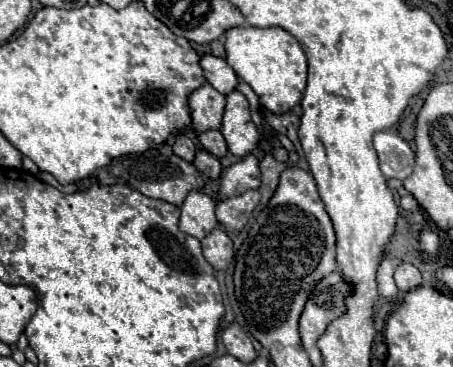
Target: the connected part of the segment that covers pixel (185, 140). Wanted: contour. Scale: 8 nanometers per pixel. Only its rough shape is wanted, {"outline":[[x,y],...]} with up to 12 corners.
{"outline":[[180,134],[172,150],[182,160],[192,162],[196,144],[186,134]]}

